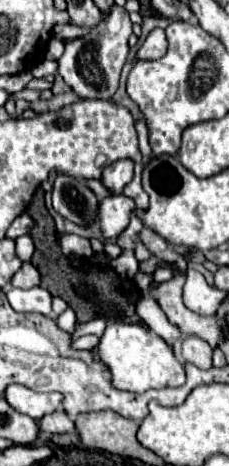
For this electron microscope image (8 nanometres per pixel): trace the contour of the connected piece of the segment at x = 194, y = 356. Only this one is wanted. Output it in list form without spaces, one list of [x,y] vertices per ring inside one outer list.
[[[189,335],[183,339],[183,347],[181,347],[181,355],[187,363],[193,363],[197,367],[213,367],[211,363],[211,353],[213,349],[209,347],[207,341],[203,341],[197,335]]]

